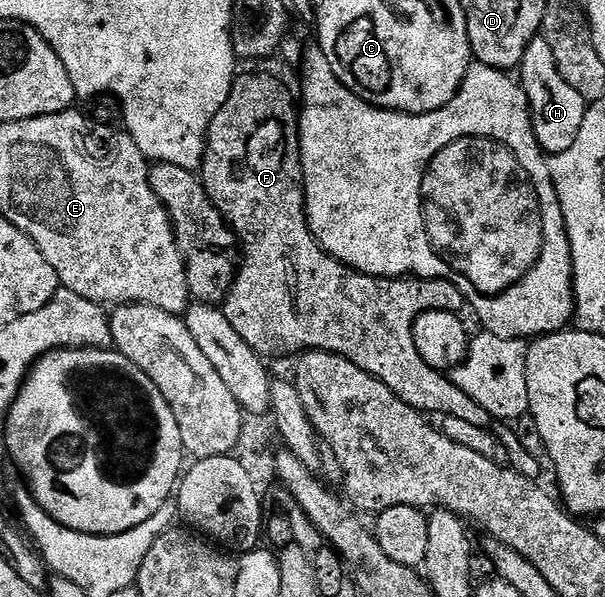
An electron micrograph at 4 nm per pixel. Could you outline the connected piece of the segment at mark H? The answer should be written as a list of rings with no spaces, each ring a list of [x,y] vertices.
[[[543,35],[534,37],[530,46],[526,46],[526,54],[518,69],[518,80],[528,99],[528,107],[532,109],[532,129],[540,143],[540,151],[554,157],[570,150],[570,146],[574,146],[574,138],[578,138],[578,130],[582,130],[586,101],[574,86],[570,86],[570,82],[566,82],[566,78],[562,78],[558,62],[554,62],[554,53]]]

